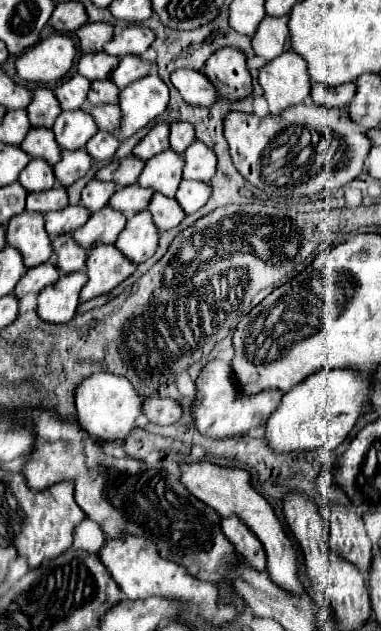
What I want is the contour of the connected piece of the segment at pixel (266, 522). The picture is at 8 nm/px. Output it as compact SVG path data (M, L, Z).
M198 462L198 464L180 464L182 472L182 482L184 486L200 498L204 504L212 506L220 516L238 516L254 534L260 538L264 552L266 552L266 570L272 578L272 582L284 586L284 590L292 590L294 594L304 594L304 586L298 580L298 564L296 564L296 550L278 522L272 506L250 486L250 476L248 472L240 468L222 468L214 466L208 462Z

